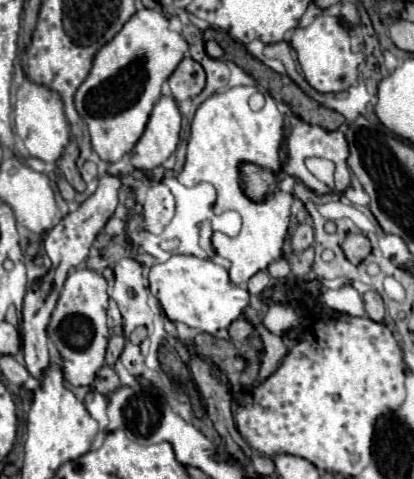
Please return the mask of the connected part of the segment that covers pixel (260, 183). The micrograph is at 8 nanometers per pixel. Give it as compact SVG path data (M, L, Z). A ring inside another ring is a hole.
M243 165L241 175L245 183L245 193L255 201L261 201L265 195L269 195L271 185L275 183L275 175L271 171L257 169L257 165Z

